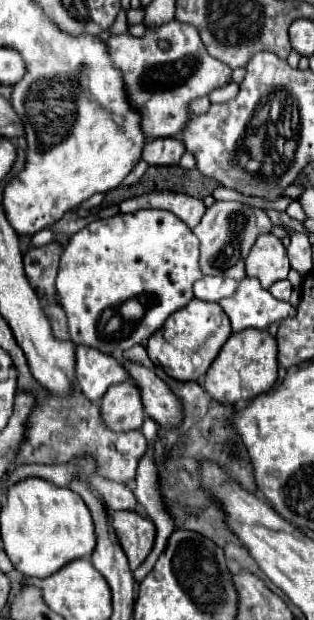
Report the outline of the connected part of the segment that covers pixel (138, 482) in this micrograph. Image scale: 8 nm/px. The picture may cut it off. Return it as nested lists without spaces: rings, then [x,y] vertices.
[[[147,417],[143,427],[141,427],[141,431],[143,431],[145,439],[149,441],[149,449],[147,449],[145,457],[139,461],[133,493],[137,497],[137,503],[141,503],[141,507],[147,511],[149,519],[155,523],[157,537],[155,537],[153,551],[149,553],[145,563],[133,573],[135,583],[139,583],[139,579],[145,577],[153,569],[153,563],[157,561],[157,557],[165,549],[165,543],[167,543],[169,535],[173,533],[173,521],[171,521],[169,513],[165,513],[165,507],[161,503],[161,491],[159,491],[159,481],[157,481],[157,465],[153,461],[153,443],[155,443],[159,427],[157,427],[157,423],[153,423],[153,419]]]

